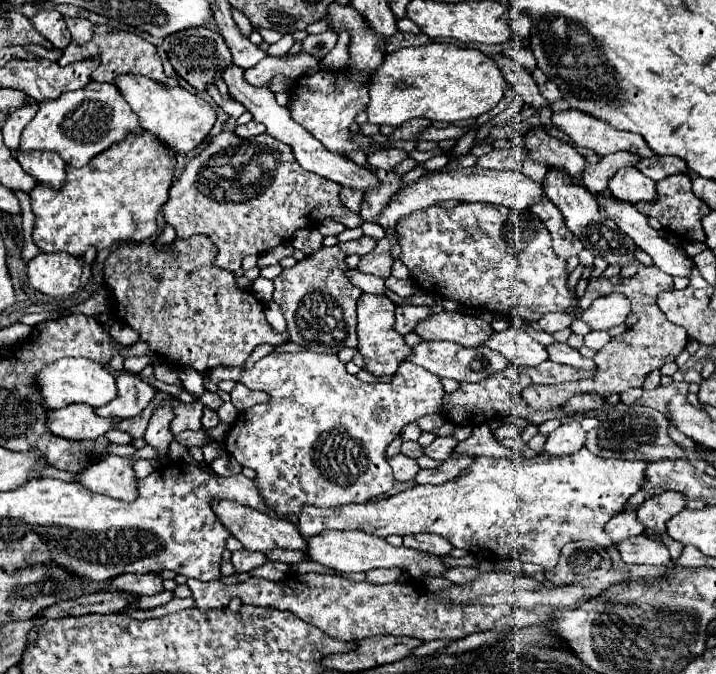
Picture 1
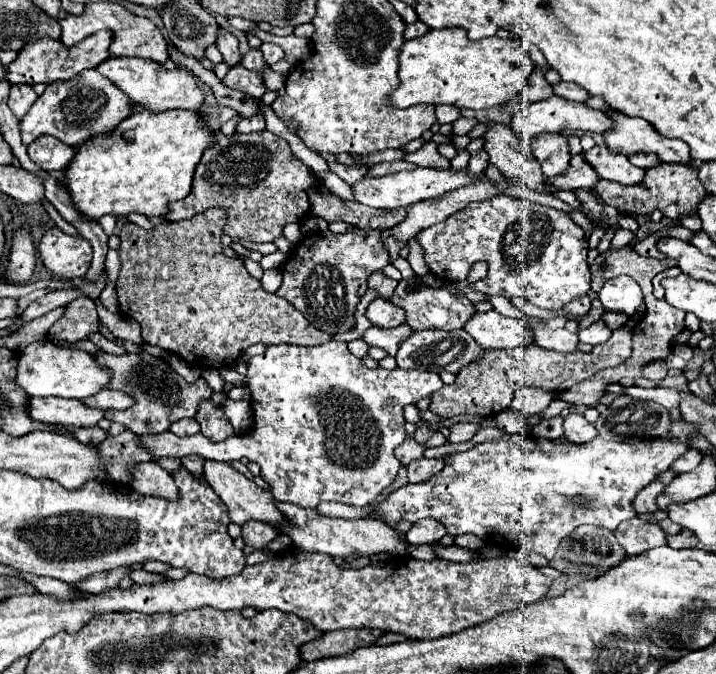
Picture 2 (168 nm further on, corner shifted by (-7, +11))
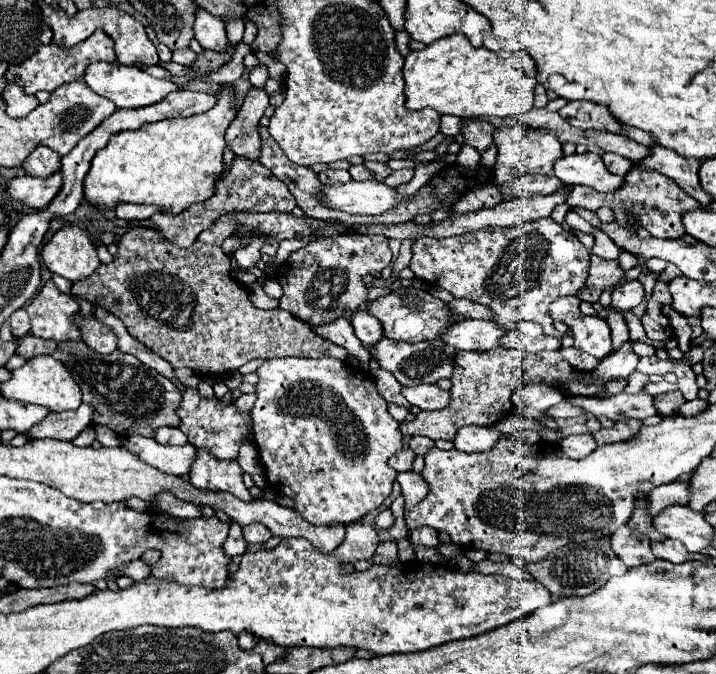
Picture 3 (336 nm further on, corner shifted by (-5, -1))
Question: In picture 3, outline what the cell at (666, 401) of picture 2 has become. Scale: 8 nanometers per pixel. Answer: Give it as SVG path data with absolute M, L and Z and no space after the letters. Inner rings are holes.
M626 392L614 396L576 396L572 404L584 408L592 416L608 416L614 422L622 416L644 420L658 414L654 398L646 392L640 392L636 396L630 396Z

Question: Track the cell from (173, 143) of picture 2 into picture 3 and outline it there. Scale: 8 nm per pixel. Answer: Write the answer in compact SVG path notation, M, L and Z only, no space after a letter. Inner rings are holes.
M222 86L216 96L216 106L204 114L160 120L110 136L108 146L96 152L84 178L84 200L92 208L104 210L116 210L122 202L152 204L168 214L180 214L190 204L208 200L214 192L214 180L224 168L224 132L236 116L228 86Z

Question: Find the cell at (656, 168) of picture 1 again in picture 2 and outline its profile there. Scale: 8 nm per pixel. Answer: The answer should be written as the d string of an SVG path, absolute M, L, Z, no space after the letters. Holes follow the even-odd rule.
M636 152L636 154L630 154L628 156L628 160L634 164L634 166L638 166L638 168L652 168L652 166L656 166L656 164L660 164L660 160L658 160L658 156L654 156L654 154L642 154L642 152Z

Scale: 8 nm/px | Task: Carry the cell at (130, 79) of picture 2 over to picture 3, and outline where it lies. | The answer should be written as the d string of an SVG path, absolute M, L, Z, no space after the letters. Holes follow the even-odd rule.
M94 62L86 68L84 74L84 82L100 96L106 96L108 100L112 100L118 108L142 108L142 106L150 106L156 102L162 102L168 94L182 90L178 84L174 84L172 80L158 80L152 78L150 74L146 74L144 70L140 70L138 66L124 66L120 62Z

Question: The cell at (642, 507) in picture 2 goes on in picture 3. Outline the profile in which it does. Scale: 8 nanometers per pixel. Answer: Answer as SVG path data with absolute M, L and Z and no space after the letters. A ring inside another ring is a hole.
M672 482L660 488L654 488L648 498L648 512L650 516L658 516L664 508L674 504L688 504L688 484Z

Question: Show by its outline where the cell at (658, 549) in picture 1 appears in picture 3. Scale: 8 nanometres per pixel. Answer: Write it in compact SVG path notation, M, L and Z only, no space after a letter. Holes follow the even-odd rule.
M622 526L612 534L612 550L628 568L648 564L654 560L650 538L630 530L628 526Z

